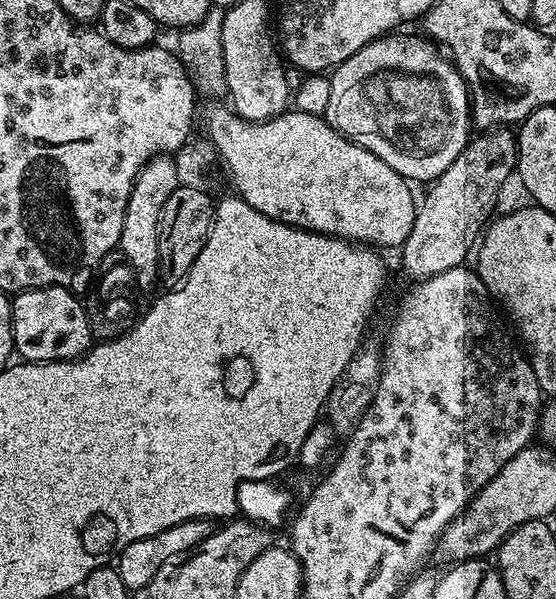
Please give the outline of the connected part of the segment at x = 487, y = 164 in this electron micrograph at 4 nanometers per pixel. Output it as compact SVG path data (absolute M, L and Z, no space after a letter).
M496 128L484 131L470 139L464 150L451 162L434 182L423 200L418 203L415 211L413 228L401 247L401 262L406 272L413 280L423 280L433 277L437 273L443 273L448 269L460 267L470 250L474 249L480 237L485 221L483 218L491 210L491 202L494 200L499 188L504 184L508 176L514 173L516 167L516 137L507 128Z

